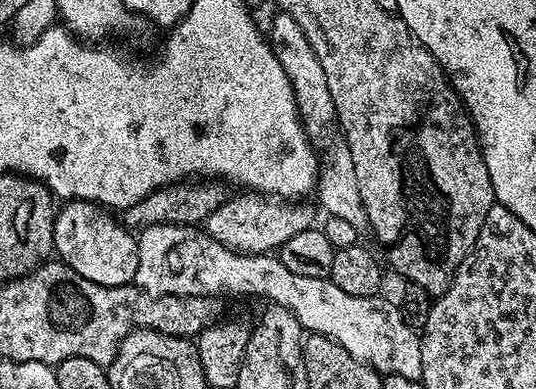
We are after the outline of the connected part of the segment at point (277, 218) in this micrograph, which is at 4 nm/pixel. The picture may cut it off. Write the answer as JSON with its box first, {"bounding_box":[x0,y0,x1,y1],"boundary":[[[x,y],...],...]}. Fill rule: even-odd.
{"bounding_box":[205,191,314,255],"boundary":[[[254,191],[240,194],[224,201],[223,205],[217,211],[213,211],[205,222],[207,235],[235,252],[252,255],[274,252],[298,232],[312,228],[314,224],[313,211],[303,205],[305,203],[286,203],[267,198],[264,194]]]}

